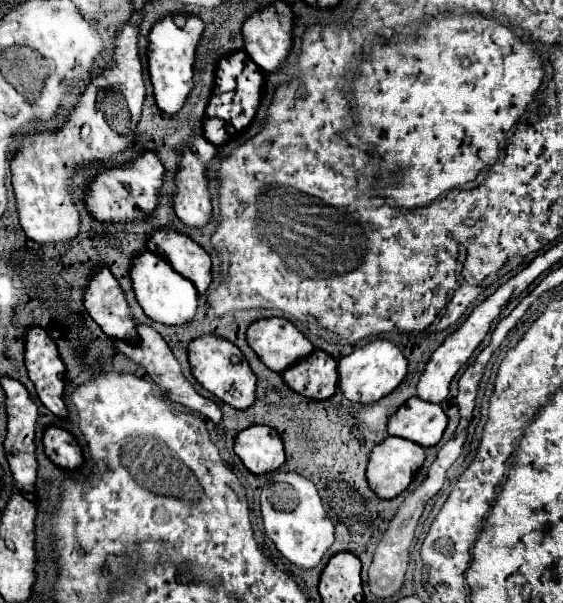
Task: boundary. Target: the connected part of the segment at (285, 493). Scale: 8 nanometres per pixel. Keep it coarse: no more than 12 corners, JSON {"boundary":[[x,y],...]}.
{"boundary":[[274,471],[262,487],[264,531],[312,569],[334,543],[318,489]]}

